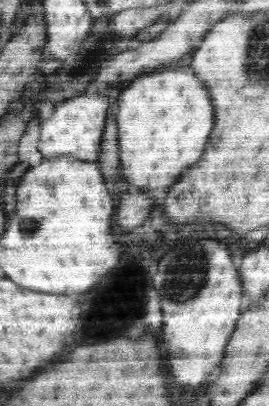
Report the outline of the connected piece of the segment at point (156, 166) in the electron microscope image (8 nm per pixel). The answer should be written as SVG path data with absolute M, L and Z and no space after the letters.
M169 66L130 83L117 100L119 178L133 189L163 189L177 182L185 166L201 158L213 126L212 97L189 66Z

